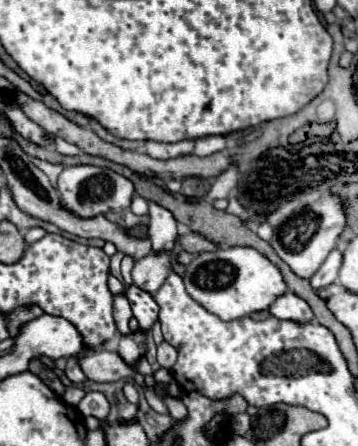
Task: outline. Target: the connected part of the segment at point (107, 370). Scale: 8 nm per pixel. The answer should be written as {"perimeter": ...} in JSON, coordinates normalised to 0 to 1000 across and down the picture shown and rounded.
{"perimeter":[[[265,785],[249,798],[221,807],[232,839],[260,857],[327,857],[338,848],[377,848],[405,872],[399,843],[383,839],[327,789],[304,785]]]}

